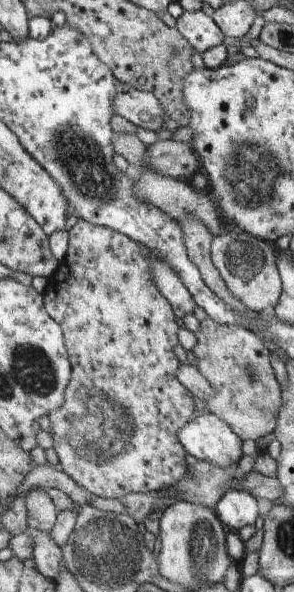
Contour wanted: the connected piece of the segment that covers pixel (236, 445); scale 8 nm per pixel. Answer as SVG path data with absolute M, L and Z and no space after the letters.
M206 411L196 419L192 419L192 422L189 422L179 432L179 440L182 441L183 447L187 448L188 454L223 469L235 468L235 464L244 456L243 441L240 440L240 437L230 429L228 423Z

